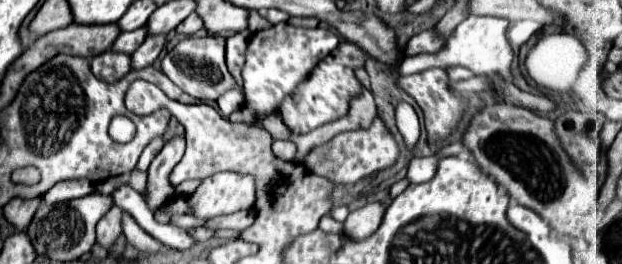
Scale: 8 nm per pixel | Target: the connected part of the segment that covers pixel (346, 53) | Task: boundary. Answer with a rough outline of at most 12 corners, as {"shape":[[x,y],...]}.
{"shape":[[340,42],[278,106],[290,132],[346,116],[368,56]]}

